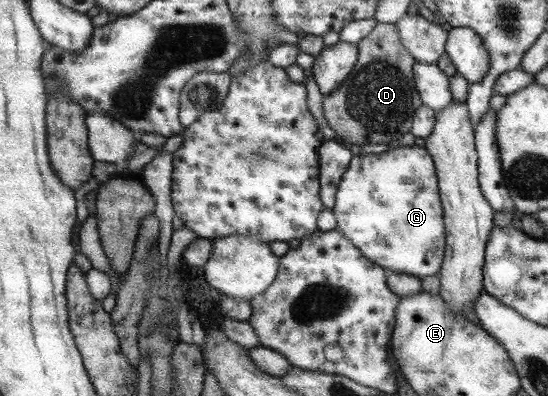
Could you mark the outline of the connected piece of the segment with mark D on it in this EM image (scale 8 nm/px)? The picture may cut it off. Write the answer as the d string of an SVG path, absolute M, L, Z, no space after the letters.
M376 22L371 31L355 46L358 47L358 59L354 63L354 69L347 74L337 89L322 97L323 116L329 128L343 139L346 145L360 147L370 144L387 145L411 130L415 110L422 105L413 81L412 69L416 61L403 47L395 23Z

